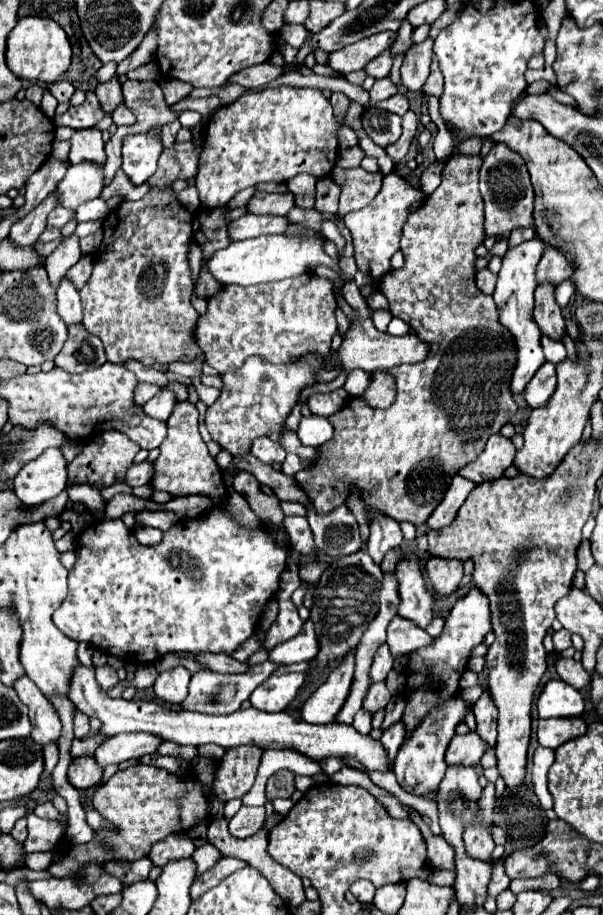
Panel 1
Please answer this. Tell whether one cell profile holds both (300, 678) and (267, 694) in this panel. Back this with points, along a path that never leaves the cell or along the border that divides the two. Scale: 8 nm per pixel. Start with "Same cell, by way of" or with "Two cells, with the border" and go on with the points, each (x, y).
Same cell, by way of (284, 691)

